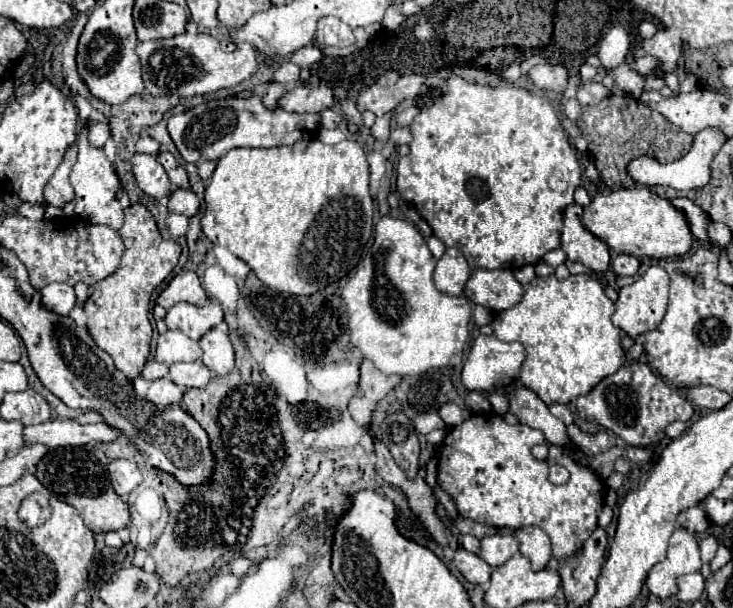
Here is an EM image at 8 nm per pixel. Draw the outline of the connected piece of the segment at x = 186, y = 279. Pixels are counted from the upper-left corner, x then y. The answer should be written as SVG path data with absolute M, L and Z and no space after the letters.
M192 271L178 273L156 299L156 303L162 305L164 309L170 309L180 301L186 301L186 303L196 305L196 307L202 307L208 301L208 295L200 285L198 275Z

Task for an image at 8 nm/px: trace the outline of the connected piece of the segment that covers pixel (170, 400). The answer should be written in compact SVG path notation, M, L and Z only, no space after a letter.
M162 377L150 383L146 399L156 407L168 407L168 405L178 405L182 401L182 395L184 395L182 387L178 387L170 377Z

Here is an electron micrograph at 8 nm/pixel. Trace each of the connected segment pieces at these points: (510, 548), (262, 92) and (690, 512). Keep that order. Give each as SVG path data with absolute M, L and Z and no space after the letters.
M496 533L482 539L480 545L480 557L490 567L500 567L506 563L514 553L518 553L518 541L510 533Z
M273 82L256 85L252 91L261 97L268 109L273 110L277 106L278 99L288 91L288 88L283 84Z
M690 507L678 515L678 525L690 533L704 533L708 529L708 515L702 507Z

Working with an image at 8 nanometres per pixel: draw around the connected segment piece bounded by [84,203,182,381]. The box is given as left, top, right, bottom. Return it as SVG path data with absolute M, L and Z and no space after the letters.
M130 203L124 209L124 225L118 229L118 235L124 243L118 271L92 287L92 295L84 303L84 311L88 317L86 327L94 343L114 359L116 369L122 371L128 381L134 381L142 377L142 367L150 353L152 325L148 311L152 293L176 267L182 247L160 235L152 213L142 203Z

